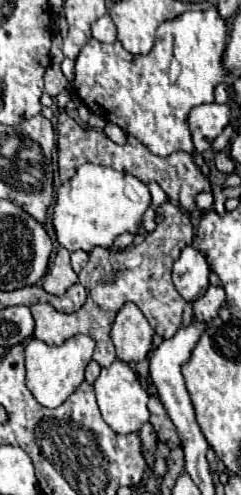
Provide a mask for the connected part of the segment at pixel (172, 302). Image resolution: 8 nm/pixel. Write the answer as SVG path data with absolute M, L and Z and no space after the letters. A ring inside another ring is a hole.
M167 201L167 203L159 205L157 209L167 209L167 217L163 217L163 221L157 223L153 233L143 235L143 237L151 237L151 239L143 239L139 245L135 245L127 251L95 247L89 253L89 263L81 269L81 277L89 279L87 303L79 311L75 311L71 315L59 313L49 303L37 303L31 307L31 313L35 319L35 333L33 333L35 339L45 341L47 345L61 345L63 341L71 339L73 335L79 335L79 333L89 335L97 343L93 359L101 367L109 367L115 361L115 347L111 345L109 331L115 321L117 311L127 301L133 301L143 311L143 315L147 317L147 321L155 329L155 333L159 333L163 339L171 339L177 333L177 329L181 327L181 315L183 315L187 301L173 287L171 267L173 267L173 261L177 259L177 255L183 251L183 247L191 245L193 225L191 225L189 213L181 211L181 207L177 203Z

